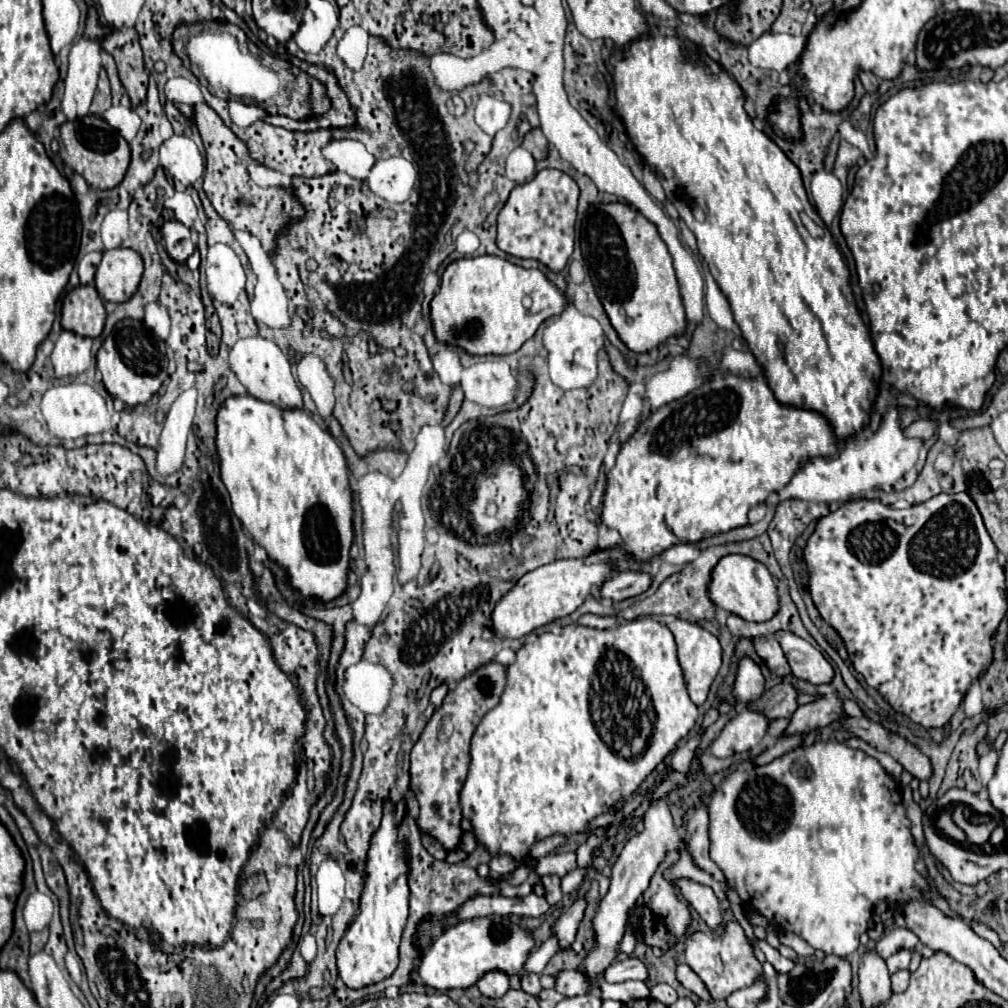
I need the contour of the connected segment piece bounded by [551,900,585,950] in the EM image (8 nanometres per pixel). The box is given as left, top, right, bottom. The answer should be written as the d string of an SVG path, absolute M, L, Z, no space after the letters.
M577 900L571 904L571 908L561 914L555 924L551 926L551 932L553 936L557 938L557 944L559 944L559 950L565 950L573 944L575 940L575 934L577 934L577 928L579 928L579 922L583 918L583 910L585 910L585 900Z

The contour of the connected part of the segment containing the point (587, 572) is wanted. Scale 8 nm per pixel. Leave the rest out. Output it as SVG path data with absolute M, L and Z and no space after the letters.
M557 560L557 562L545 564L545 566L539 566L531 572L527 572L495 604L493 614L491 614L493 638L521 638L543 624L569 616L591 594L591 586L595 582L603 584L605 576L611 570L613 568L607 560L599 562L599 564L591 564L591 566L583 564L581 560Z

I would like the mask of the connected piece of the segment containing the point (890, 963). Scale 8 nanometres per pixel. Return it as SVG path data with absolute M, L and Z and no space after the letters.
M901 950L901 952L897 952L897 954L893 954L893 956L887 958L887 970L891 974L895 974L897 970L907 968L909 960L911 960L911 950Z

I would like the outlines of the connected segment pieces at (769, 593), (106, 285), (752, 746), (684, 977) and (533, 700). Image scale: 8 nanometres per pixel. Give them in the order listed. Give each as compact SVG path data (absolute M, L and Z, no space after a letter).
M727 554L713 566L711 582L707 586L707 596L715 606L731 614L737 614L749 622L765 622L773 618L773 614L779 610L777 586L773 576L761 562L743 554Z
M129 248L105 250L95 274L95 286L103 300L119 304L137 292L141 276L143 260L137 252Z
M741 710L739 714L731 716L721 734L711 742L709 750L717 758L729 758L745 750L757 750L767 726L769 720L765 720L765 716L757 716L753 710Z
M679 962L677 964L677 968L675 968L675 972L677 972L677 980L687 988L687 990L691 990L691 992L695 992L697 996L701 996L703 1000L711 1000L711 996L709 996L709 992L707 992L707 988L705 988L705 984L699 980L699 976L687 966L687 964L683 964L683 962Z
M639 616L627 624L621 624L617 628L609 630L595 630L595 628L585 628L579 630L581 626L565 626L561 628L559 634L553 632L543 632L539 634L533 642L525 642L523 648L517 652L515 664L507 666L507 686L501 696L501 702L489 710L477 730L473 732L471 738L471 764L469 764L469 774L467 780L459 792L459 804L463 810L463 816L469 818L473 826L473 834L481 846L487 848L491 856L497 854L509 854L513 860L525 860L527 852L537 840L549 838L557 832L581 832L587 828L587 824L597 818L603 812L609 812L613 804L619 800L627 800L639 784L655 770L663 758L675 750L677 742L689 734L689 730L695 726L698 719L698 707L691 702L685 686L685 676L683 668L677 660L677 646L673 640L671 630L663 620L655 620L653 616Z

